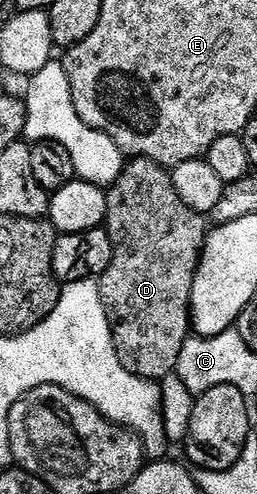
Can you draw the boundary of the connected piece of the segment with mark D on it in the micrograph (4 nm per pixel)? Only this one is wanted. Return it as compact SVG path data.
M131 158L124 163L121 174L106 189L107 218L105 227L115 246L115 253L97 283L107 321L111 327L113 342L121 365L131 375L162 382L175 372L181 358L181 346L185 346L192 331L191 295L193 278L203 257L203 244L207 241L209 220L197 210L189 210L181 202L181 194L171 181L171 174L163 165L142 158Z

